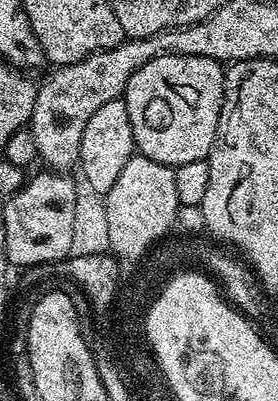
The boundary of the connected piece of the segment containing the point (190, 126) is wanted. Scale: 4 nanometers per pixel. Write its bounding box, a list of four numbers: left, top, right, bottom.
[122,54,225,170]

